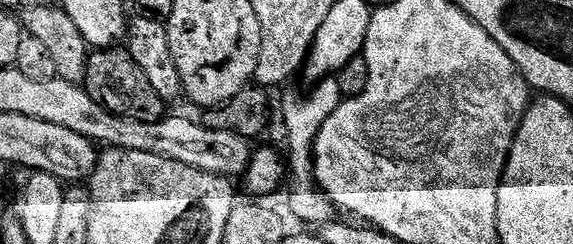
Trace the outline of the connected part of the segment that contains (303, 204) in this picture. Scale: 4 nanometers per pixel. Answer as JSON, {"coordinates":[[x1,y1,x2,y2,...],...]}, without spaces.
{"coordinates":[[329,76,317,81,312,90,312,95,303,102,296,98,284,106,284,130,288,133,288,158,292,161,290,174,296,179,292,182,292,214,300,222,309,222,312,228,319,228,326,222,333,221,334,207,332,201,326,197,323,190,319,189,314,177,312,160,316,149,316,137,320,129,331,114,337,110,342,101,342,95,335,77]]}

